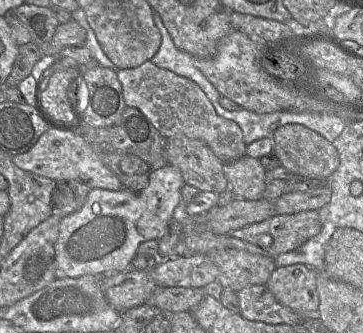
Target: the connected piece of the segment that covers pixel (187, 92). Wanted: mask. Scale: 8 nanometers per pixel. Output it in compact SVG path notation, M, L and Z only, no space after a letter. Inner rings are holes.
M146 61L136 68L118 69L126 106L140 110L151 124L166 138L184 135L205 142L224 164L236 161L246 154L241 128L233 121L219 116L202 89L191 79L159 68Z

